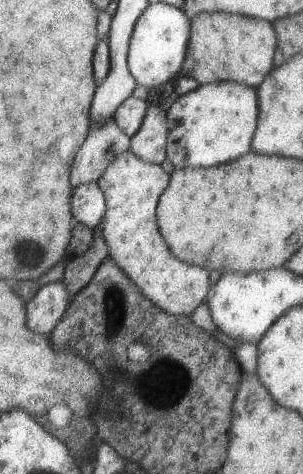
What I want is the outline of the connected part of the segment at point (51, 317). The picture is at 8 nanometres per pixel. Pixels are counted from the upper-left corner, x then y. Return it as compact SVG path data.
M61 280L39 287L32 300L26 302L26 328L32 332L48 334L62 318L70 296Z

